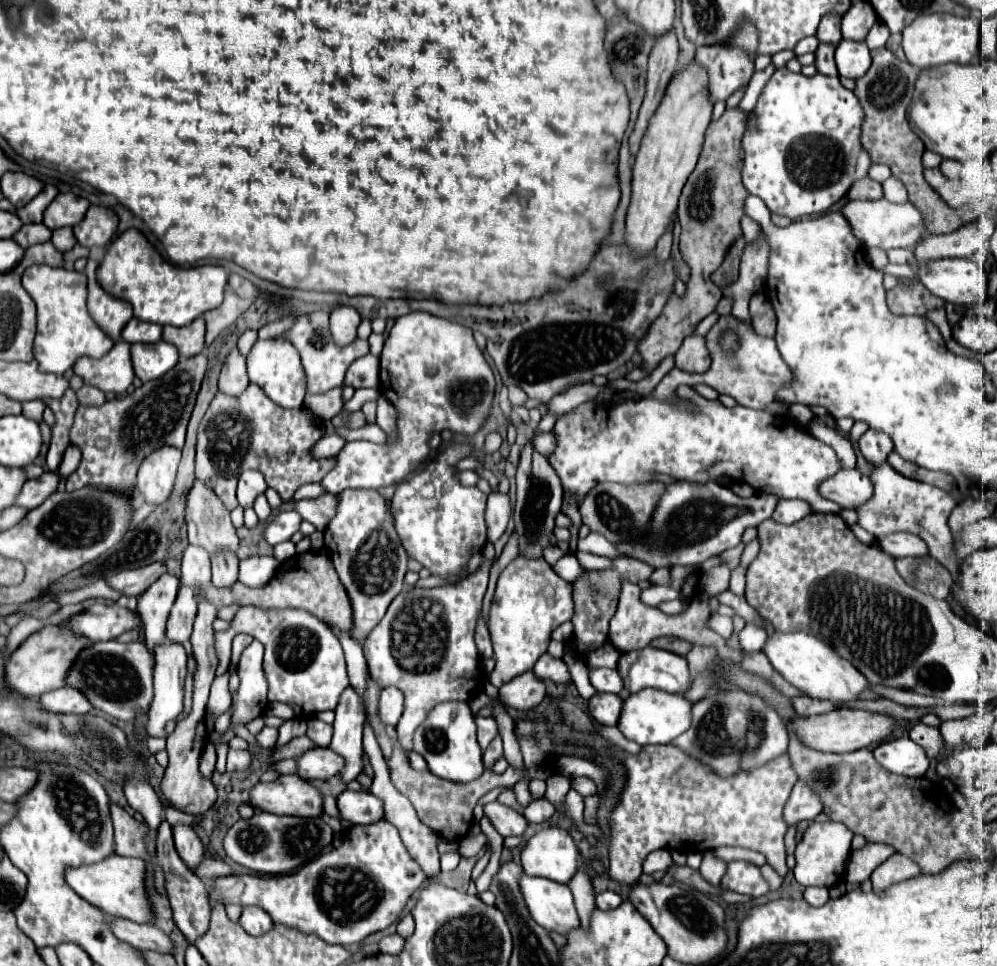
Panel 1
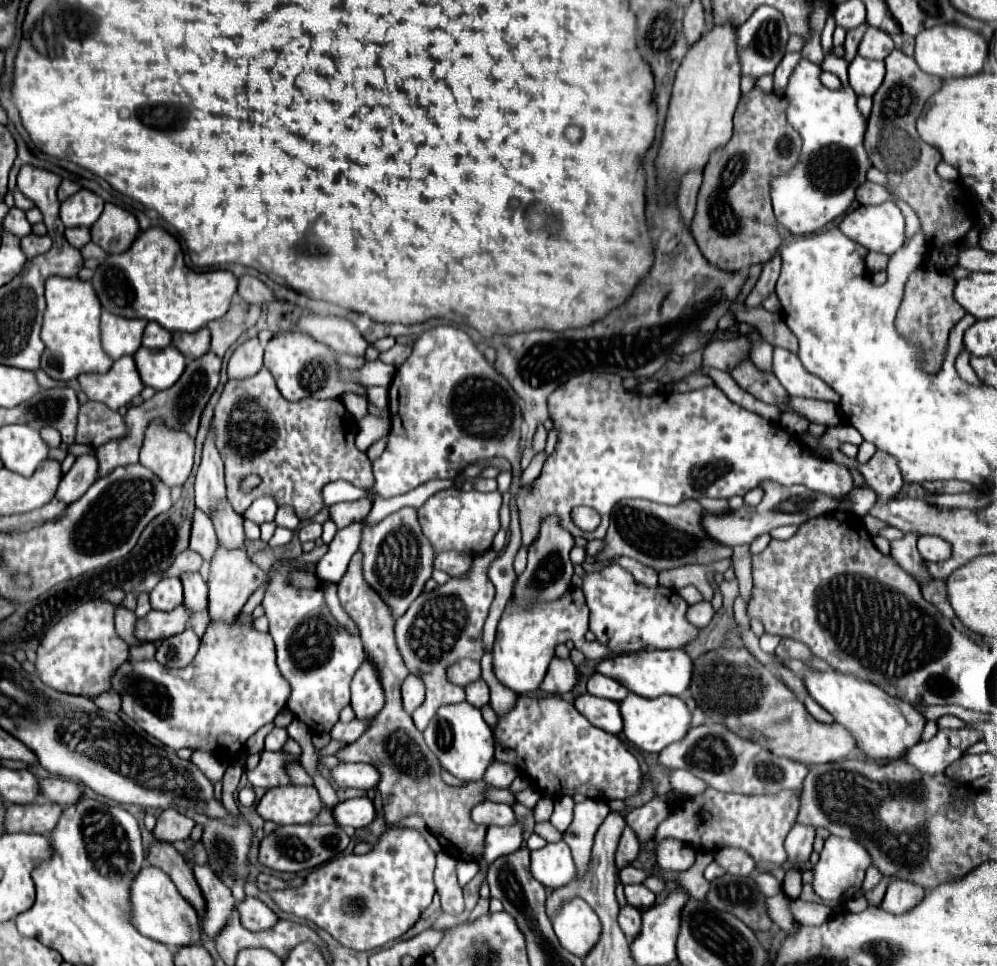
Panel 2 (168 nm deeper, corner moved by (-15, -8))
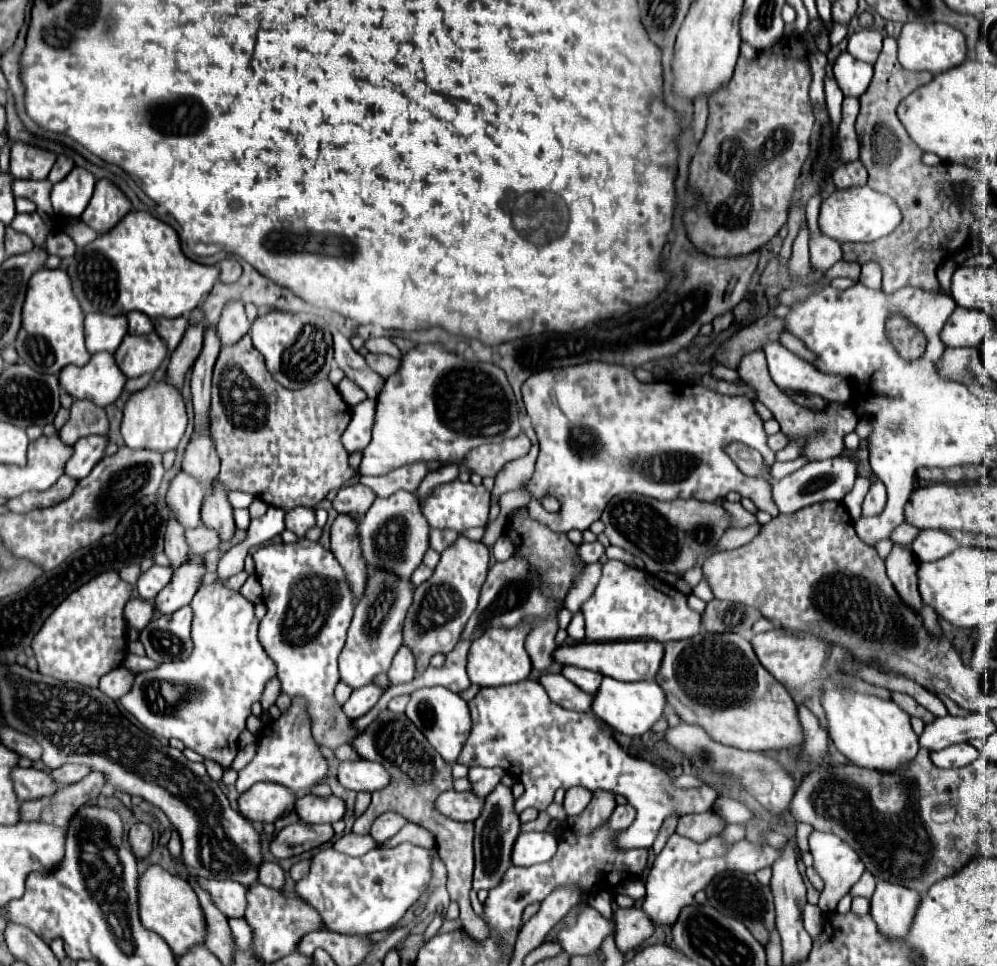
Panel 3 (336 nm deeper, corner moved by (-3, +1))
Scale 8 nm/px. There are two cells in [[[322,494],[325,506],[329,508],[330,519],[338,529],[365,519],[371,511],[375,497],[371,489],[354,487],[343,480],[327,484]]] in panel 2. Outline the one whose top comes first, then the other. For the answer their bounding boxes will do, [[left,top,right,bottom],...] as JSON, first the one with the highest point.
[[322,480,375,508],[329,498,374,529]]

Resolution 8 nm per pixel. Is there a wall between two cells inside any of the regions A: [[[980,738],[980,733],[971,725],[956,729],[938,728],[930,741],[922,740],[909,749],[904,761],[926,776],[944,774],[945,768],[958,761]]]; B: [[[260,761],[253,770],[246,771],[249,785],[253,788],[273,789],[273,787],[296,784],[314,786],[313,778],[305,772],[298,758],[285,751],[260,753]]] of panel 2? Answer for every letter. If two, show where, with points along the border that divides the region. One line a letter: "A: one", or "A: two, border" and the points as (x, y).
A: one
B: two, border (297, 762), (293, 762), (286, 768), (292, 783)

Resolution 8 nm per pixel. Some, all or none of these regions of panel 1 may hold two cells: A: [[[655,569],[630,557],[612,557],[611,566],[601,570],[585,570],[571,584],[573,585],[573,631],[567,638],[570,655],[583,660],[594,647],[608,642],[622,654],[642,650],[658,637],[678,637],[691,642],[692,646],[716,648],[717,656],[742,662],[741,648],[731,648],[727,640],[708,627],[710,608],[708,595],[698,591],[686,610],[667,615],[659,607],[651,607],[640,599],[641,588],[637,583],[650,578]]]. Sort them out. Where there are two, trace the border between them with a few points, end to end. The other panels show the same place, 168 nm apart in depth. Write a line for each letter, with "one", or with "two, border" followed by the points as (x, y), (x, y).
A: two, border (636, 584), (625, 581), (621, 585), (616, 610), (608, 623), (607, 637), (609, 641)

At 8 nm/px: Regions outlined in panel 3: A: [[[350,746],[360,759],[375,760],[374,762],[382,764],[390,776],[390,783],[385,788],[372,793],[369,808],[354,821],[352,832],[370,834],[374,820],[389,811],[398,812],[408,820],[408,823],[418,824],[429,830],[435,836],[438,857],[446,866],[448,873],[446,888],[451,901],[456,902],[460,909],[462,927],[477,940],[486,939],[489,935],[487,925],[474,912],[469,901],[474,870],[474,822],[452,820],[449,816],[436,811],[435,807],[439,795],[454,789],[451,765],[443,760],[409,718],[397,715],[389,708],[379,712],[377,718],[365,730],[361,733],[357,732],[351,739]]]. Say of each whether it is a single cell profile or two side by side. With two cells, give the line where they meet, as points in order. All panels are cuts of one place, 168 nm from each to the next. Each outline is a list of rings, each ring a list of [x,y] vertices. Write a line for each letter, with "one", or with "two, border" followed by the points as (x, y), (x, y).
A: one

